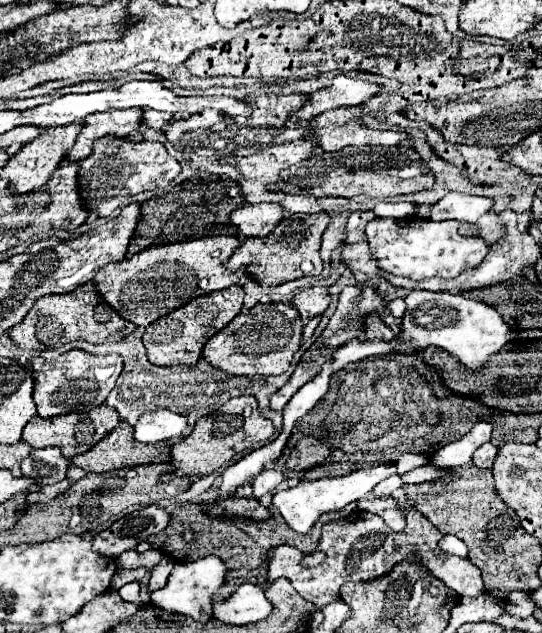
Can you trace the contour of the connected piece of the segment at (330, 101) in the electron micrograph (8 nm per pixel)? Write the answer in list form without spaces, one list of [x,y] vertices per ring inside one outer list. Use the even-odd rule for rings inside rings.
[[[339,74],[331,80],[329,86],[311,92],[307,96],[307,102],[295,112],[295,116],[309,120],[309,118],[315,118],[327,110],[335,110],[341,106],[357,106],[357,104],[365,102],[367,98],[375,96],[379,90],[381,88],[377,84]]]

